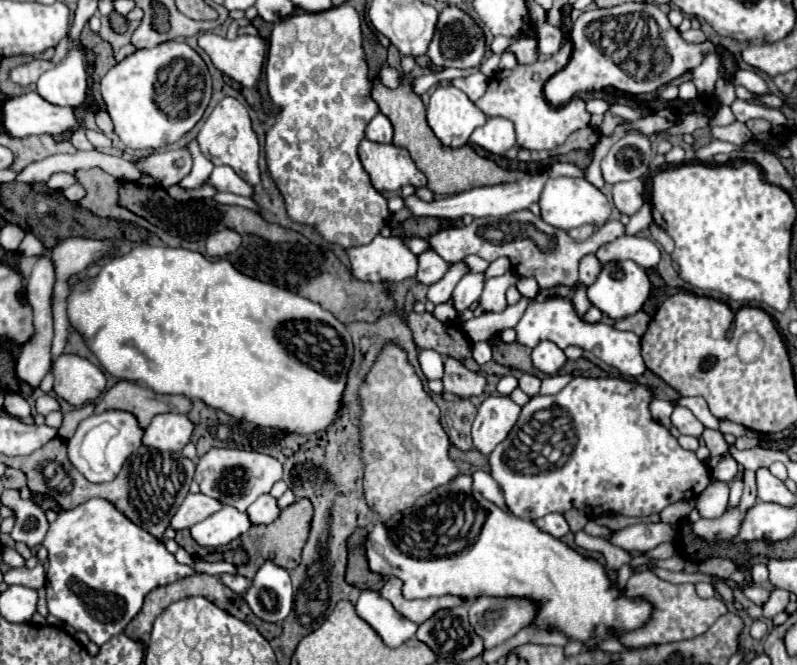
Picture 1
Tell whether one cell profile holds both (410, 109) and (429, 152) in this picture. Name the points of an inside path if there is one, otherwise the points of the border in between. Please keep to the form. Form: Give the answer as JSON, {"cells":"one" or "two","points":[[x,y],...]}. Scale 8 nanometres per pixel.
{"cells":"one","points":[[411,135]]}

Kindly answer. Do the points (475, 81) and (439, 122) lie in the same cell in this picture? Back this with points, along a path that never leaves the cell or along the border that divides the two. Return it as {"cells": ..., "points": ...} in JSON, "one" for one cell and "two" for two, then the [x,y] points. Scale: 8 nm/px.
{"cells":"two","points":[[451,82],[456,88],[467,94],[472,102],[476,103]]}

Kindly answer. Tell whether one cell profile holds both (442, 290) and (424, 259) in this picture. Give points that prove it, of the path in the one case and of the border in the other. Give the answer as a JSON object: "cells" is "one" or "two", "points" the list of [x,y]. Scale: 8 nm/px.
{"cells":"two","points":[[425,288],[430,287],[432,284],[436,284],[438,280],[441,280],[446,275],[446,272],[448,272],[448,270],[453,266],[453,263]]}

